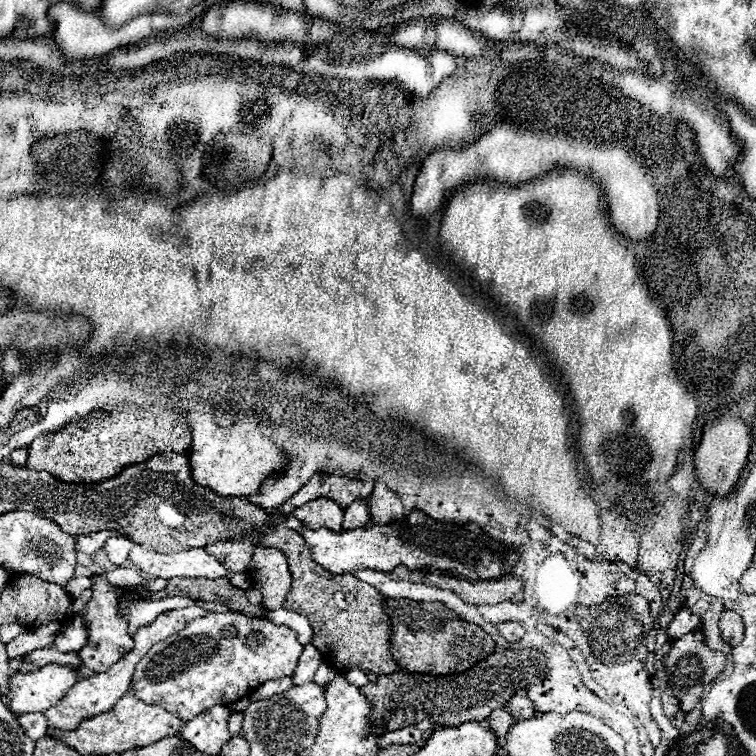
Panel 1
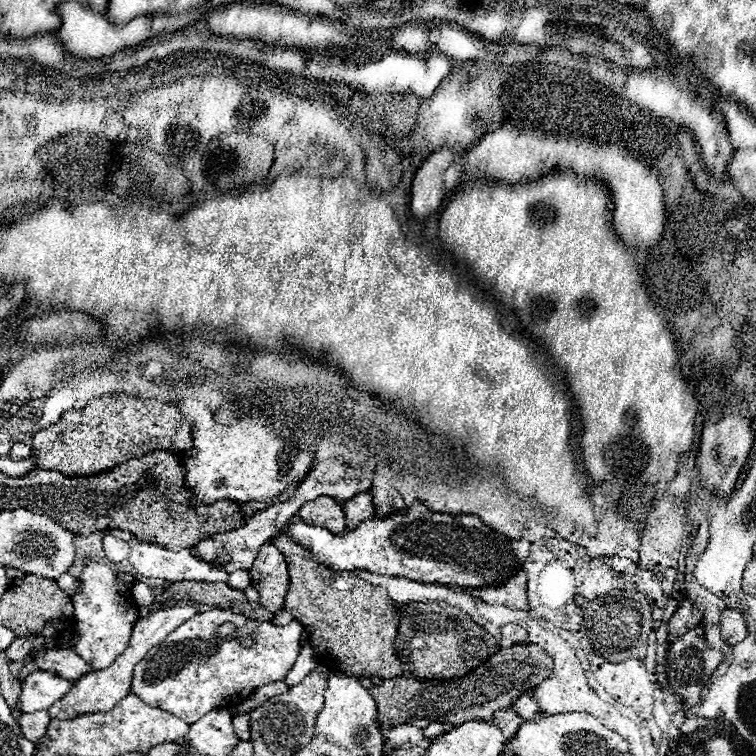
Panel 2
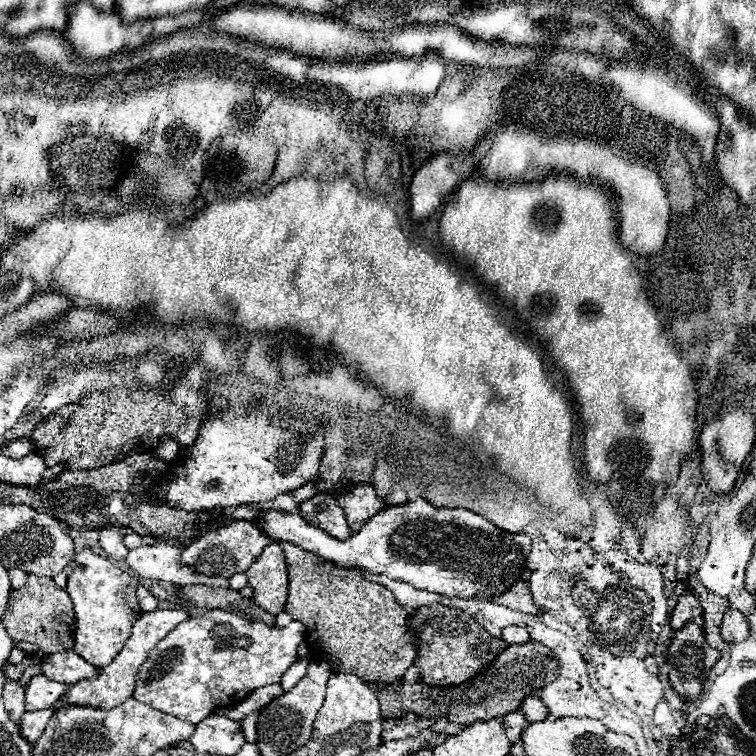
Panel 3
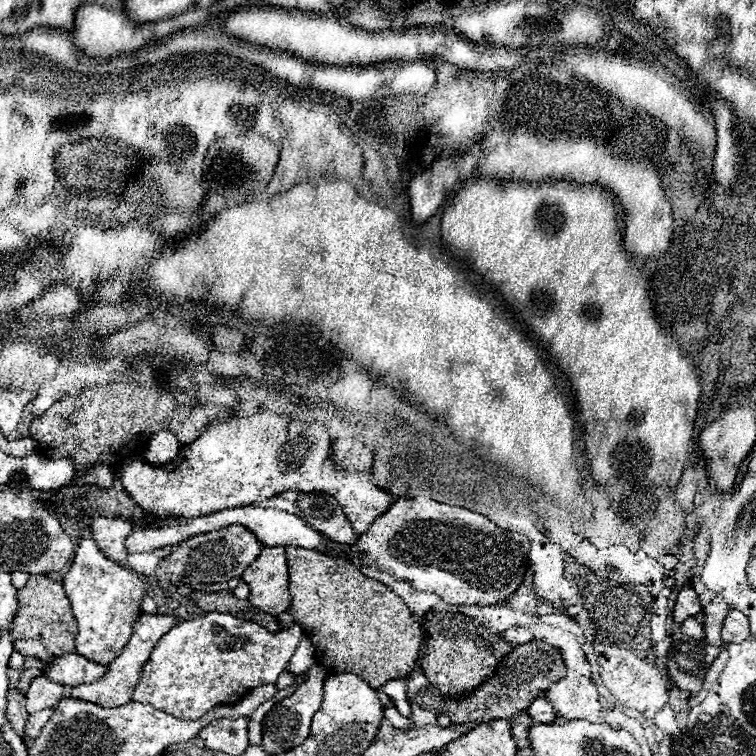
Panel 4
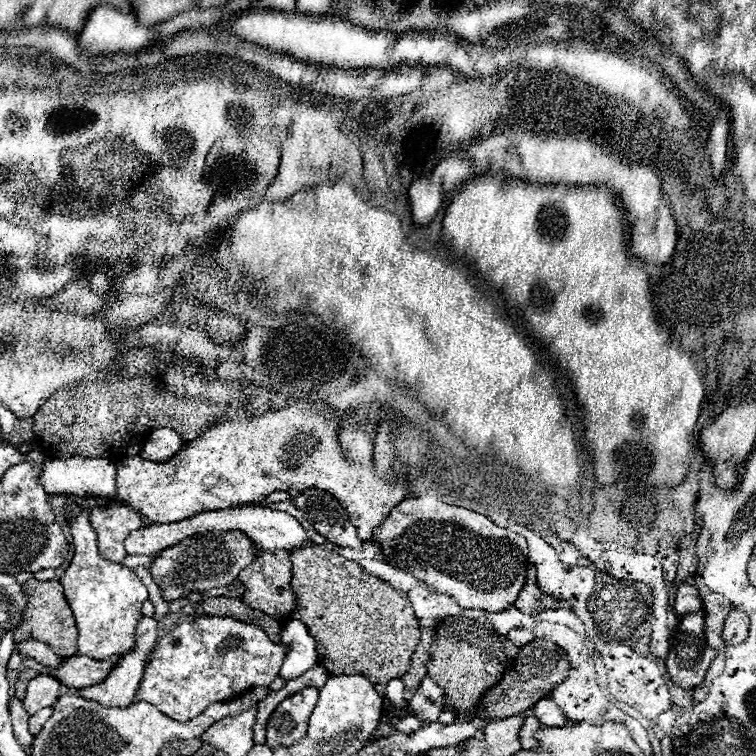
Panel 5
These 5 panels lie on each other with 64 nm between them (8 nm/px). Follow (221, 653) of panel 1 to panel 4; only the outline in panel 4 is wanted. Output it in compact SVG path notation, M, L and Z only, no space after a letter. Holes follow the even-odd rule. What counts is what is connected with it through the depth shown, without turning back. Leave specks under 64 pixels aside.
M208 612L180 622L154 646L132 700L148 702L178 720L196 720L214 708L214 704L234 704L250 688L274 684L294 654L300 636L300 624L282 628L274 636L254 622L222 612Z

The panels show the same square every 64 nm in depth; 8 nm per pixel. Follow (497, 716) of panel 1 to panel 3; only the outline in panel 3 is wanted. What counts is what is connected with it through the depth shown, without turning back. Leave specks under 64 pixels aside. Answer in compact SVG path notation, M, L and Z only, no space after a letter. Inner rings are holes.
M516 710L516 712L512 712L512 714L506 714L506 716L502 718L502 724L504 724L504 728L506 728L506 736L508 736L514 744L522 744L522 734L524 734L524 728L526 728L526 724L528 724L526 716L524 716L520 710Z

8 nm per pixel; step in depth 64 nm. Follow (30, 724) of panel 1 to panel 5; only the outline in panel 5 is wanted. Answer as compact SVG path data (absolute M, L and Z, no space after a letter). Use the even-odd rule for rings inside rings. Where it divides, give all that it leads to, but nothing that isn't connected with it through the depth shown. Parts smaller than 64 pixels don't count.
M42 708L40 712L36 712L34 716L30 716L30 732L32 736L38 736L38 732L42 730L44 722L52 716L52 708Z

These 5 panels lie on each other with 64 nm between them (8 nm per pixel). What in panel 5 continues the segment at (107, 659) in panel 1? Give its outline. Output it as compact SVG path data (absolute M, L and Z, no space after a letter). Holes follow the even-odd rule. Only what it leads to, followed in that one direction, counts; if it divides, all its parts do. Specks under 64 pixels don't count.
M80 506L78 514L66 512L66 518L70 520L74 556L60 584L80 632L78 654L94 658L124 654L136 644L136 626L142 618L142 604L148 600L148 590L130 568L108 562L98 554L96 532L88 520L88 508Z

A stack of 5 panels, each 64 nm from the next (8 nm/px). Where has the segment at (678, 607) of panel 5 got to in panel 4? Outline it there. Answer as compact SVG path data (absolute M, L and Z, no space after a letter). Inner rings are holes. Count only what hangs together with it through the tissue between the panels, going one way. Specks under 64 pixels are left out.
M682 588L678 592L676 604L674 604L674 622L682 624L686 618L696 616L700 612L702 612L702 608L700 608L700 600L698 600L698 594L694 592L694 588Z

